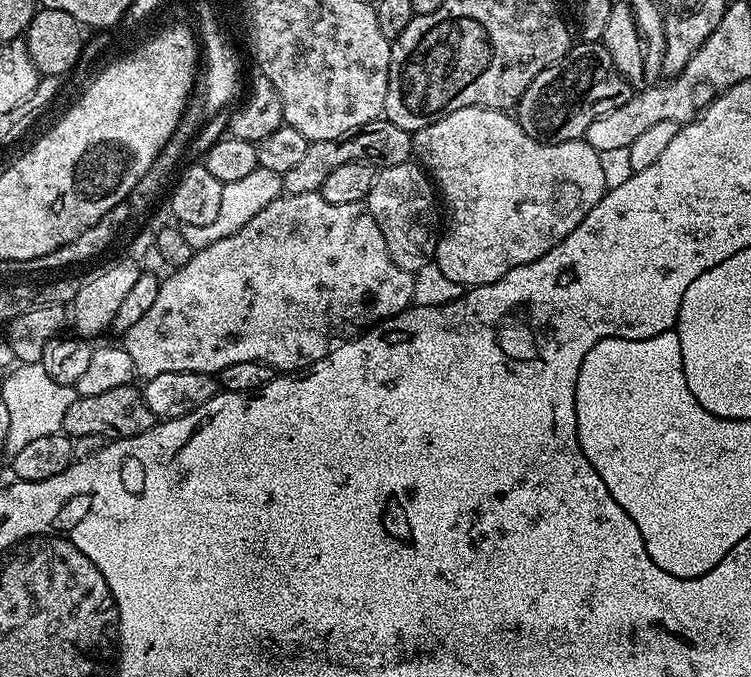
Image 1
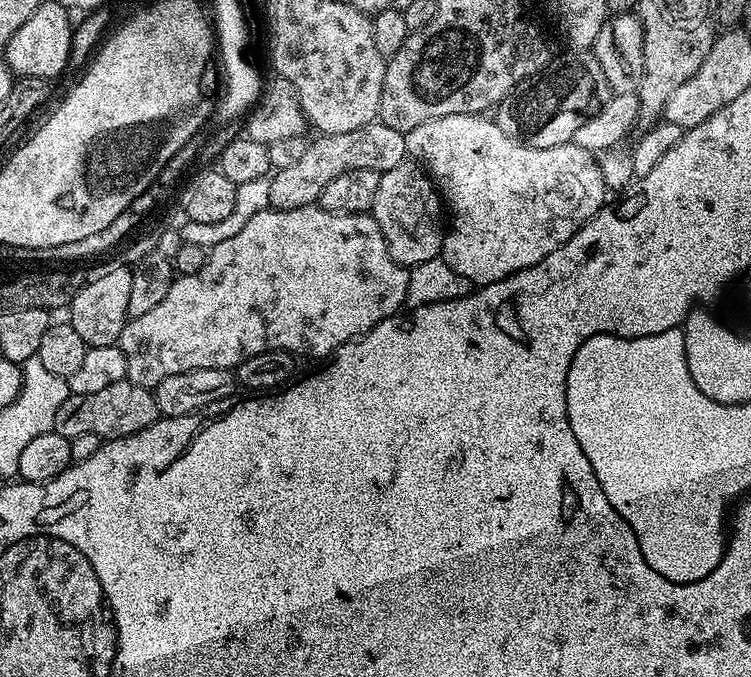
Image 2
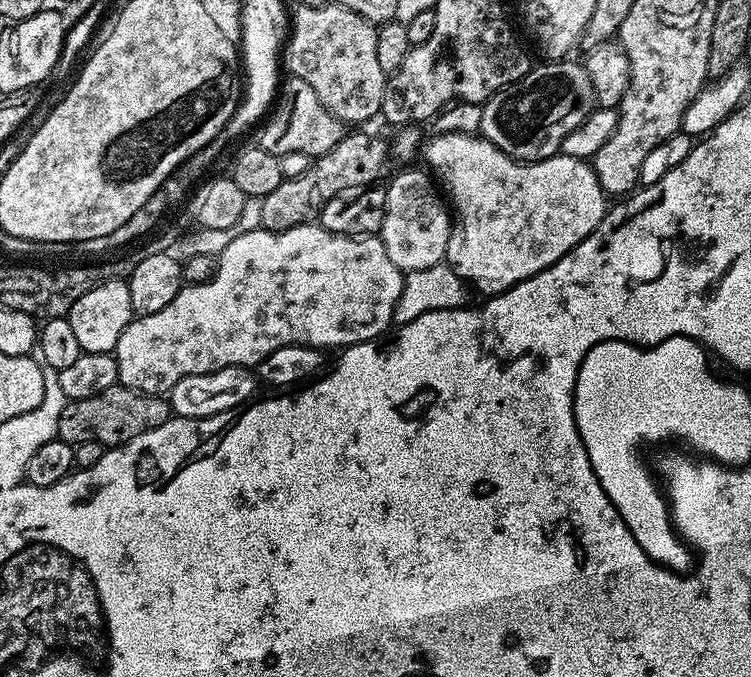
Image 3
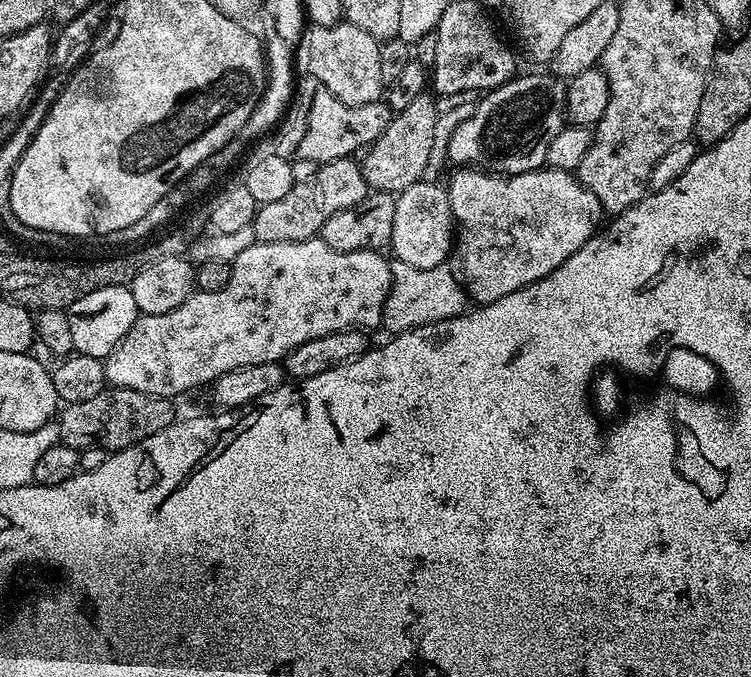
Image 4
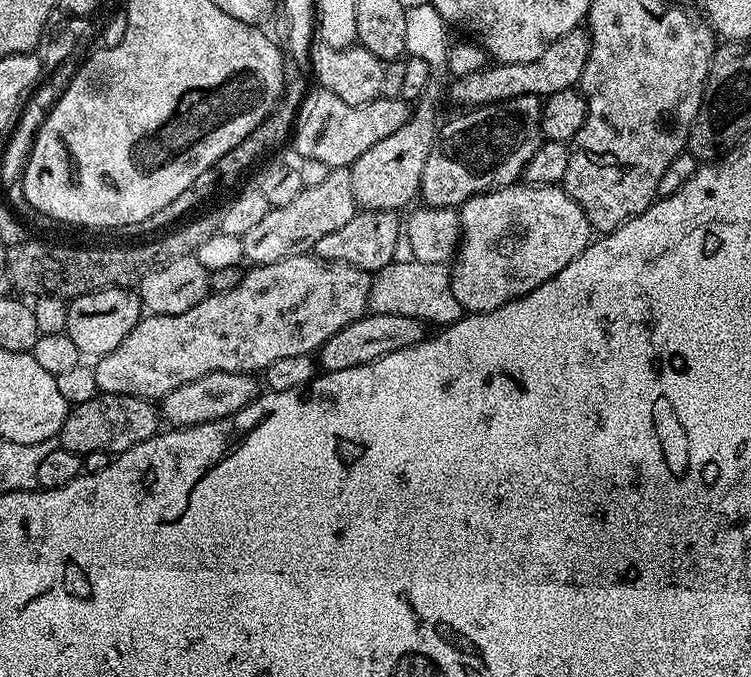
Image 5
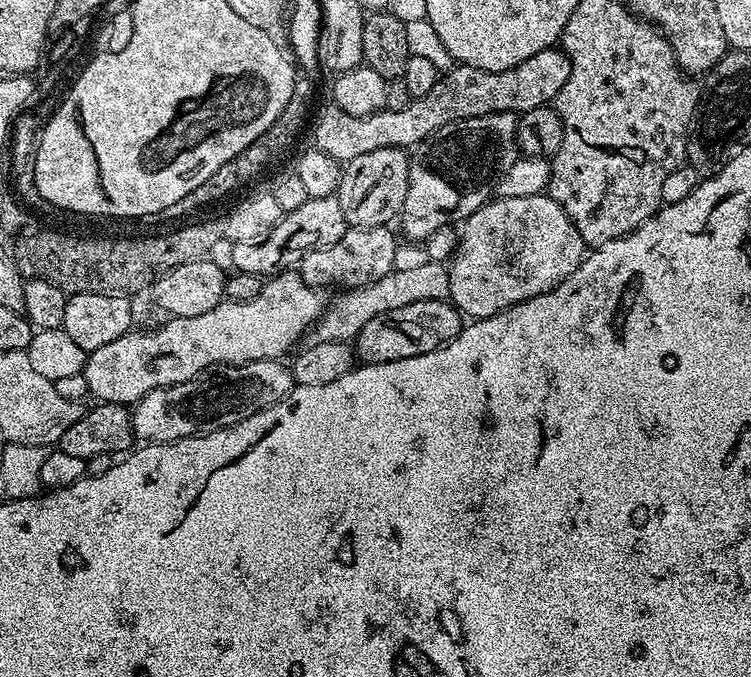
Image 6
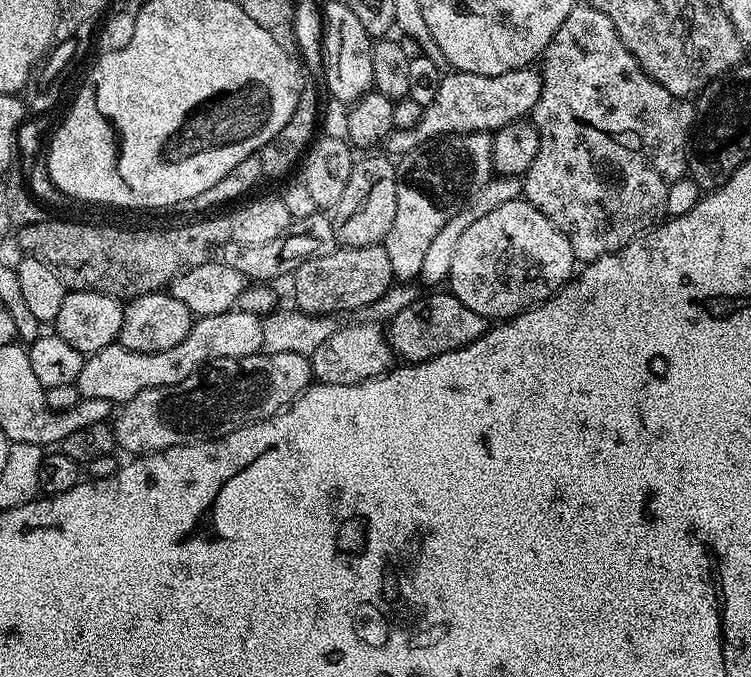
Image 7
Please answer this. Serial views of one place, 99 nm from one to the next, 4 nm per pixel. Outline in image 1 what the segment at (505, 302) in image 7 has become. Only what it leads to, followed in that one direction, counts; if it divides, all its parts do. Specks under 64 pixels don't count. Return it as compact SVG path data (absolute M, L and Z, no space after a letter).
M499 108L454 110L450 114L438 118L430 126L412 133L412 151L415 159L423 165L429 177L434 181L435 187L442 197L443 207L446 209L446 231L441 235L436 247L434 263L438 266L438 270L442 270L442 274L446 274L446 278L465 286L489 284L510 274L510 270L514 270L518 266L526 266L538 258L542 258L542 254L546 254L551 248L558 246L558 242L562 242L580 225L582 218L586 218L586 214L590 214L590 210L594 210L594 206L598 206L598 202L606 191L606 178L602 178L600 154L590 147L584 139L567 140L557 144L547 144L541 140L535 140L522 130L520 123L507 111Z

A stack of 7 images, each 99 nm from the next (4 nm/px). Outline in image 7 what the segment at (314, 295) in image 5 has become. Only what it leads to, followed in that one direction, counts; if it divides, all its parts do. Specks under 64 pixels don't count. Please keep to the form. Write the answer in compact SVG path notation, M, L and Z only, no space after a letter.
M239 310L201 316L193 323L186 338L176 346L170 346L168 350L139 352L124 348L117 342L91 353L85 359L75 386L85 400L106 398L112 405L122 406L130 398L134 398L134 394L142 394L142 390L180 384L190 378L190 374L218 358L254 356L263 346L264 320L261 317Z

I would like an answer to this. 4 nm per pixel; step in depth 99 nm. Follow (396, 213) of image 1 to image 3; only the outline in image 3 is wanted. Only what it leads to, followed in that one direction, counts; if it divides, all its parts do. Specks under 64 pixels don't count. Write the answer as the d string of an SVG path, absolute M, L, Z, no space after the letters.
M427 171L424 172L400 172L386 184L386 206L378 235L386 246L386 254L390 254L390 262L394 262L394 266L398 266L405 274L414 270L426 270L426 266L441 263L448 255L448 239L452 233L450 208L433 177Z

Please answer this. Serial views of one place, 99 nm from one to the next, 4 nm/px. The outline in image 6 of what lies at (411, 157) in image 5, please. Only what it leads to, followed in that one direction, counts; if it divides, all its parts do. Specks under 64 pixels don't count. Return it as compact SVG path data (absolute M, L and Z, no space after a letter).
M383 148L370 150L370 154L361 154L343 165L340 184L336 187L334 195L338 206L342 206L342 214L346 214L349 228L383 228L399 217L406 202L408 189L408 158L409 153L403 148Z

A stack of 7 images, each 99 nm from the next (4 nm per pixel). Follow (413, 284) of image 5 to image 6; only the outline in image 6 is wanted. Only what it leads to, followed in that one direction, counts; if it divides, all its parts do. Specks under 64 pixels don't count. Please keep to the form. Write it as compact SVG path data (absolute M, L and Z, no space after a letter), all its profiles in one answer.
M423 262L413 268L397 266L386 278L378 278L378 282L370 282L361 288L350 288L339 293L336 301L325 307L314 327L307 333L308 344L318 342L355 341L362 326L375 318L377 314L386 314L390 310L398 310L401 306L410 306L410 302L430 302L431 300L448 300L450 297L450 278L447 267L440 262Z

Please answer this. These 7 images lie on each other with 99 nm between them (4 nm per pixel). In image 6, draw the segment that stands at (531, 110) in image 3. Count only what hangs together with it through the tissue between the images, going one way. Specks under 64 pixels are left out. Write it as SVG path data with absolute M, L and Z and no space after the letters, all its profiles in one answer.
M495 112L494 114L486 114L485 116L479 116L478 118L466 118L465 120L459 120L458 122L450 122L446 126L442 126L439 130L431 136L429 139L423 140L421 144L417 144L415 148L411 149L409 158L408 158L408 189L406 190L406 202L404 203L404 208L400 212L398 217L398 225L400 224L399 231L402 233L404 231L404 236L408 240L420 240L420 242L427 242L430 238L430 234L434 234L434 230L438 230L439 228L445 227L449 223L448 220L451 216L460 216L459 218L467 218L470 214L474 214L477 212L482 205L488 203L489 200L493 199L494 189L496 187L496 177L500 175L501 172L505 172L506 170L510 170L510 166L514 166L514 162L518 158L518 149L516 146L516 121L518 119L517 113L515 112Z

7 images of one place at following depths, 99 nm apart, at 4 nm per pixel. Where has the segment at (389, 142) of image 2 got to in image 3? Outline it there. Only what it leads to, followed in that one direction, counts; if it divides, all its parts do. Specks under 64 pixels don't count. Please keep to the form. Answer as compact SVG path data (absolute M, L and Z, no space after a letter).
M368 130L349 131L342 142L334 146L334 150L315 157L306 174L284 180L275 190L270 190L270 194L259 197L260 227L271 232L281 232L294 226L313 223L319 217L322 206L330 202L330 198L383 181L384 171L390 161L389 141L364 131Z

